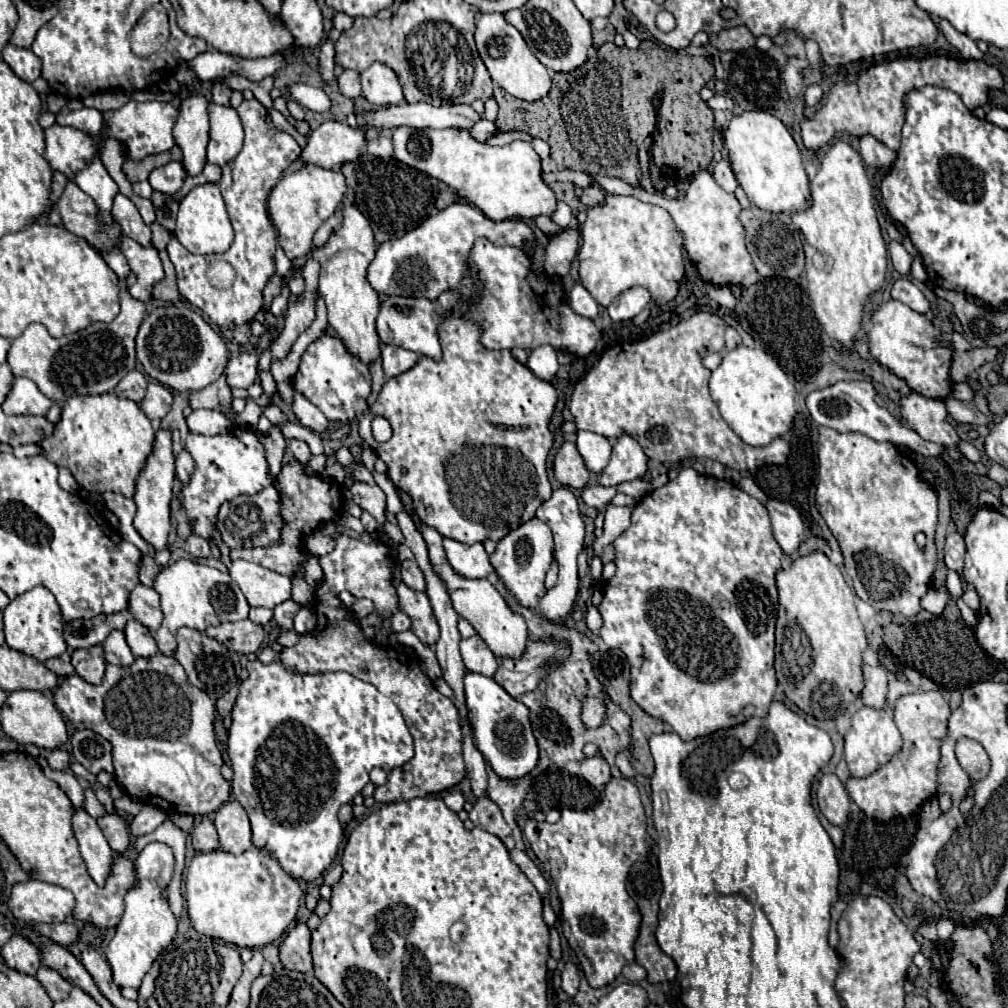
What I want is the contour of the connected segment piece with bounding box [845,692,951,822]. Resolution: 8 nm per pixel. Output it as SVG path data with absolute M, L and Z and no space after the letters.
M915 692L901 696L895 706L895 724L903 736L903 748L899 750L899 756L893 756L887 766L879 768L867 778L849 778L847 792L851 792L851 800L871 818L877 818L881 822L889 822L895 816L911 816L919 812L921 804L937 794L937 764L941 760L941 740L947 736L947 720L951 716L951 708L941 696L941 692Z

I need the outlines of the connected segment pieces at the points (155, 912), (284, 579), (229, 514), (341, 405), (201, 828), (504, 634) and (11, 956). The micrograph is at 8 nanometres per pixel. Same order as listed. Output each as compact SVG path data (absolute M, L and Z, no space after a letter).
M151 842L147 844L135 860L135 886L125 894L125 912L115 928L105 956L113 970L113 980L117 986L139 988L143 976L149 972L153 960L173 942L177 934L177 918L167 902L167 888L175 872L175 858L167 844Z
M233 560L229 574L243 590L249 606L275 608L277 604L291 598L291 578L263 568L261 564Z
M269 486L263 488L257 494L241 494L235 496L233 500L225 502L219 508L217 514L217 526L219 532L223 536L223 542L229 548L241 548L241 546L271 546L279 542L281 536L281 528L283 528L283 518L281 518L281 510L279 510L279 492Z
M321 336L311 342L301 356L297 374L293 376L293 388L315 404L331 422L351 422L367 412L367 396L371 392L369 368L349 350L337 336Z
M207 816L199 818L199 822L197 822L195 828L193 828L191 840L193 840L193 848L195 848L197 852L211 852L211 850L219 848L217 830L215 830L213 822L211 822Z
M423 526L421 534L423 534L423 538L425 538L427 546L429 546L429 556L431 556L433 570L445 582L455 612L475 626L477 634L485 640L485 644L491 648L491 652L497 658L519 660L523 656L525 644L527 644L527 624L525 624L525 618L509 608L505 598L495 590L495 586L489 580L467 580L463 576L457 576L453 572L453 568L449 568L449 564L445 560L445 550L443 550L443 544L441 544L443 536L435 528Z
M15 932L9 938L9 942L1 948L1 954L11 968L23 974L37 974L41 966L41 952L37 944L33 944L29 938L21 936L19 932Z

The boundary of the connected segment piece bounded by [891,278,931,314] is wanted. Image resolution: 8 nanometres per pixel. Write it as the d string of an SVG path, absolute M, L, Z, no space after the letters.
M899 278L893 288L891 288L891 296L903 304L907 304L911 310L919 312L919 314L927 314L931 304L925 298L925 294L909 280L909 278Z

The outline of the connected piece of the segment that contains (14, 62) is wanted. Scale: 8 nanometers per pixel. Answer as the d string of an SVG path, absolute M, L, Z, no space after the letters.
M7 44L3 48L3 60L25 82L33 82L41 76L41 60L33 54L33 50L15 48L13 44Z

